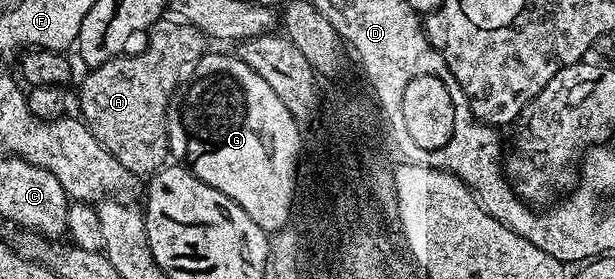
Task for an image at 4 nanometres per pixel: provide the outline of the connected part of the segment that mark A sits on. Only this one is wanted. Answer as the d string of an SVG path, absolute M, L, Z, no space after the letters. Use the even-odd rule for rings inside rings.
M174 22L154 23L149 29L150 35L152 34L151 40L148 41L147 48L140 55L124 53L118 59L105 61L105 65L90 68L86 72L87 76L83 79L81 91L83 112L81 115L87 126L90 127L92 137L106 151L113 153L113 157L117 157L117 161L121 161L121 165L125 165L136 177L154 176L168 166L167 150L170 149L171 143L167 140L167 110L171 107L171 94L175 90L178 92L184 86L189 73L194 72L196 63L205 54L203 32L193 23Z

